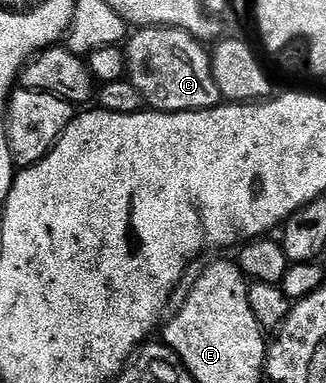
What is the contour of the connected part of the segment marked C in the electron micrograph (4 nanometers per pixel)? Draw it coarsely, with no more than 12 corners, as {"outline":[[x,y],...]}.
{"outline":[[176,27],[126,43],[126,78],[153,111],[221,106],[205,44]]}

